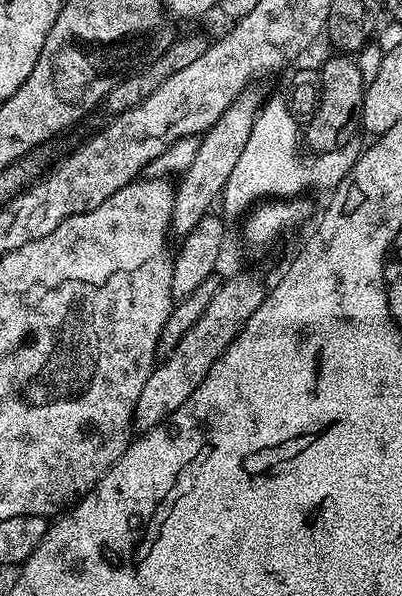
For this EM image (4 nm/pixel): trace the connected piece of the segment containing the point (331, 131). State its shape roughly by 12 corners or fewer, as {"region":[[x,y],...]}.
{"region":[[348,55],[319,66],[324,86],[306,145],[313,154],[353,140],[366,73]]}

